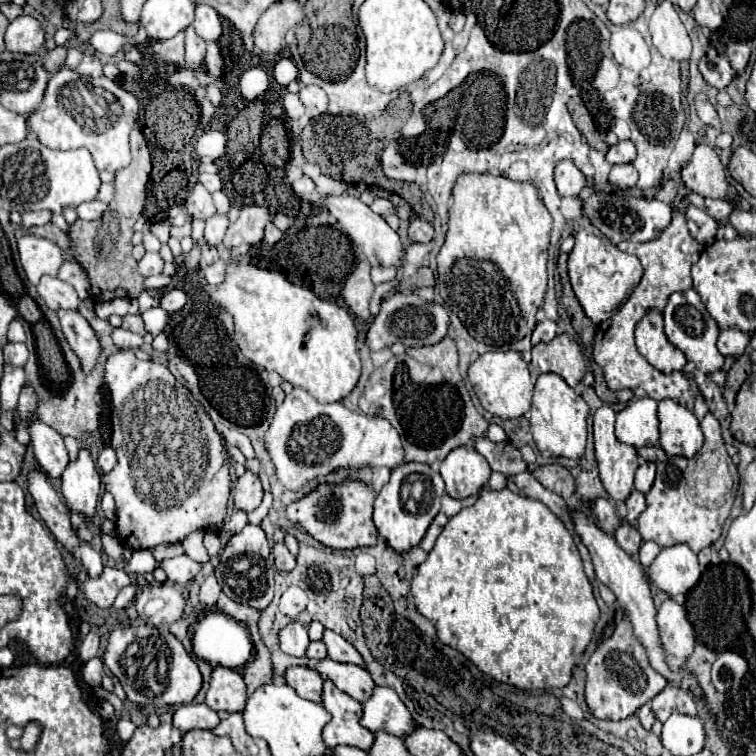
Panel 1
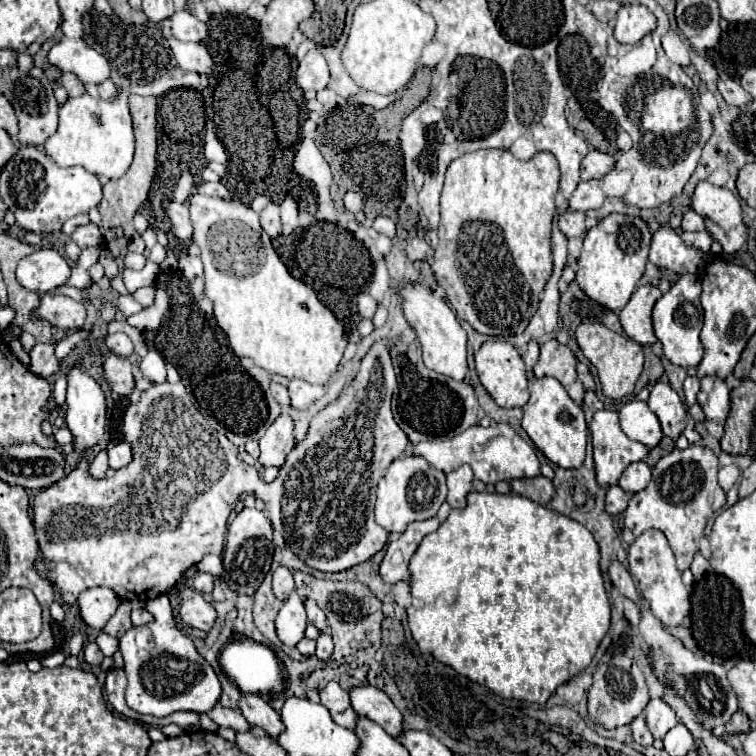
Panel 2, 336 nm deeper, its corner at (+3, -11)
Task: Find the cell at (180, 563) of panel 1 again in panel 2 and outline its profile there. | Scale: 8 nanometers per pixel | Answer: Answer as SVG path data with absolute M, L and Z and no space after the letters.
M197 572L195 578L193 578L193 588L201 594L211 594L213 592L213 586L215 586L215 576L213 574L205 574L205 572Z

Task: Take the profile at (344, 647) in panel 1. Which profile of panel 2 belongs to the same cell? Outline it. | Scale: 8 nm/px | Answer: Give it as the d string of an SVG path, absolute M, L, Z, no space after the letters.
M313 598L305 600L305 608L307 608L307 618L311 624L315 624L319 630L325 628L325 614L323 610L317 606L317 602Z

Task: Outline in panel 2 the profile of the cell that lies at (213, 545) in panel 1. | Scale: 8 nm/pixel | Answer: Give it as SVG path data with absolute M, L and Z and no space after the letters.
M209 554L209 556L205 556L205 558L197 564L197 568L199 568L201 572L209 572L209 574L213 574L213 576L219 576L219 574L223 572L221 556L213 556L213 554Z

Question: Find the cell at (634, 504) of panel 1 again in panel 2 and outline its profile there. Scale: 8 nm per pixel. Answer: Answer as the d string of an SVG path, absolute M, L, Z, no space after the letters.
M609 486L607 494L605 494L605 510L613 516L621 514L627 508L629 502L629 494L623 492L621 486Z

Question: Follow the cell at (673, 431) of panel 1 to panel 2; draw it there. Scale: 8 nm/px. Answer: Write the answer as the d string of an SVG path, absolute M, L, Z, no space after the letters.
M657 382L651 388L647 406L657 414L665 436L673 440L681 436L683 428L687 426L687 408L685 402L681 402L679 394L667 382Z

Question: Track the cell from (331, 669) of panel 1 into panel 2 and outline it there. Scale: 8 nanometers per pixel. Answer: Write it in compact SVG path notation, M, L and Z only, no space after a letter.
M361 686L353 688L349 694L351 704L359 716L377 722L393 738L399 738L403 734L403 716L383 690L373 686Z

